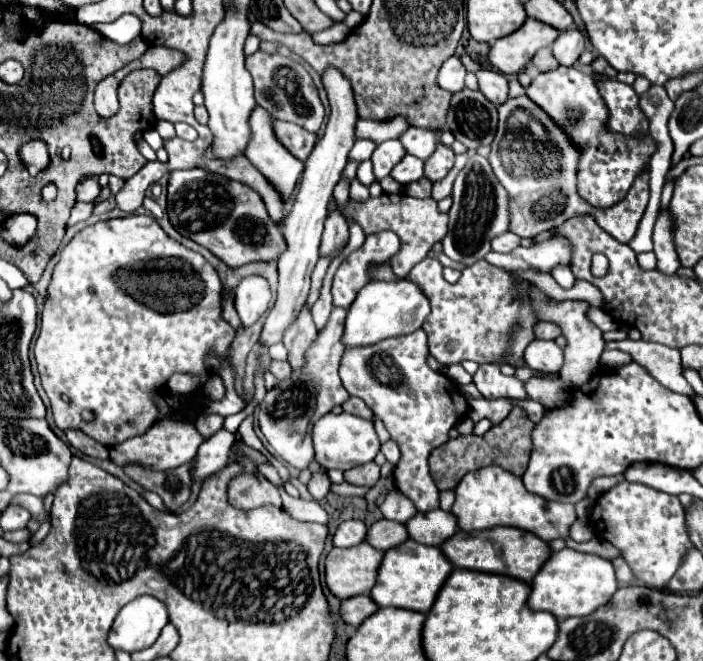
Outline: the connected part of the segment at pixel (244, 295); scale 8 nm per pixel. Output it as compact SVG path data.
M252 274L242 278L236 288L236 310L242 326L252 326L268 310L270 298L270 284L264 276Z

